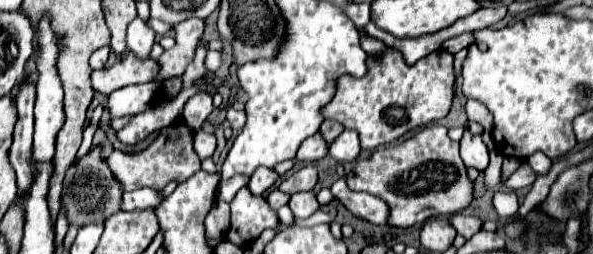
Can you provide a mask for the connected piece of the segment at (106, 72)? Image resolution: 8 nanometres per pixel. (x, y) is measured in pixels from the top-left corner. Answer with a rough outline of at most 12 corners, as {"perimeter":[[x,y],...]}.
{"perimeter":[[129,52],[113,68],[93,70],[91,86],[111,94],[153,80],[155,60],[139,62]]}

